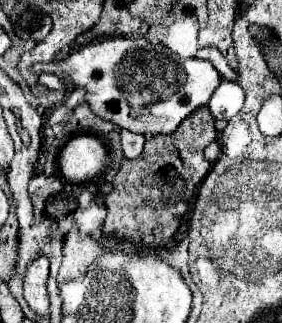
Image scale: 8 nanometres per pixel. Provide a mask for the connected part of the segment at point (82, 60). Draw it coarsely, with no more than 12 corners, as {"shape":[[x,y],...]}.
{"shape":[[145,38],[87,44],[37,72],[69,76],[91,110],[171,134],[221,82]]}

